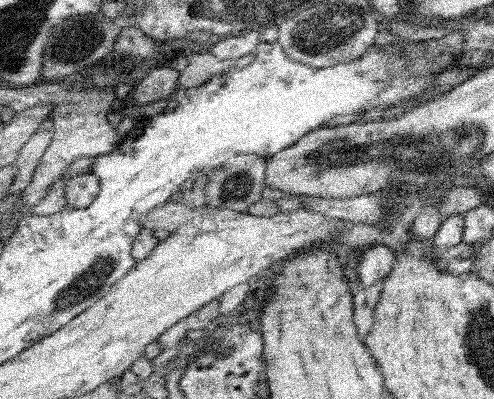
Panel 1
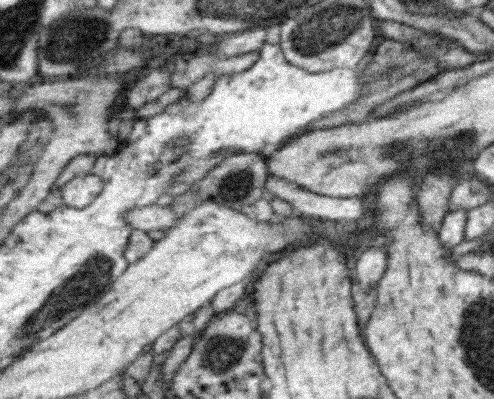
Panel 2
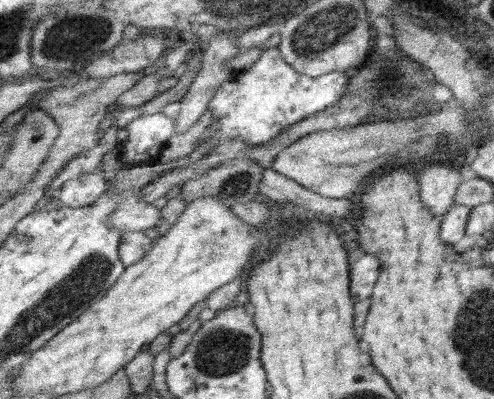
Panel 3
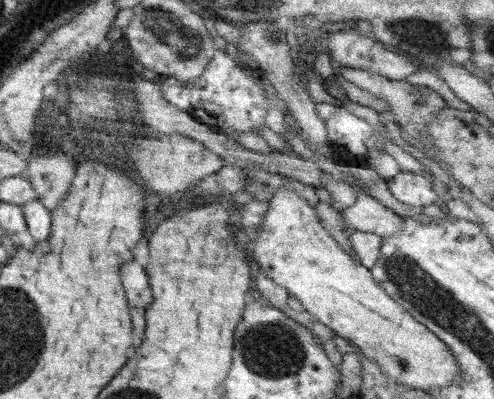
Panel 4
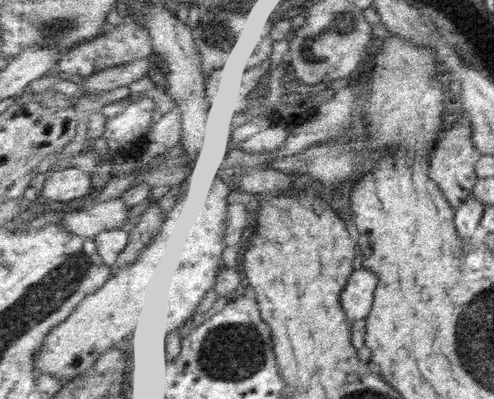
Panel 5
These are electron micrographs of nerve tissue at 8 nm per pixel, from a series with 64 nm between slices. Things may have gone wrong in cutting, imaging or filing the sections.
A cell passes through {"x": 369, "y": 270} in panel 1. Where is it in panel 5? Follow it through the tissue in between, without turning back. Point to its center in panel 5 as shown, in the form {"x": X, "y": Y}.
{"x": 360, "y": 298}

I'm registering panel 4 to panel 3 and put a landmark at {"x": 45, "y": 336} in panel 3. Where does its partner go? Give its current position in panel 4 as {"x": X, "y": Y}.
{"x": 448, "y": 336}

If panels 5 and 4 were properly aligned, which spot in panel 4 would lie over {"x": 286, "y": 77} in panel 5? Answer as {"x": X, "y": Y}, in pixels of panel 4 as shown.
{"x": 216, "y": 74}

